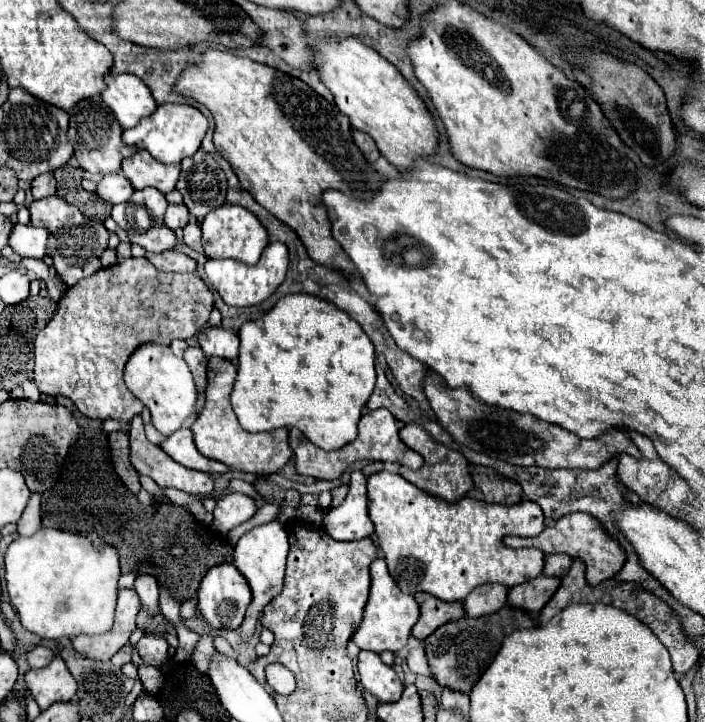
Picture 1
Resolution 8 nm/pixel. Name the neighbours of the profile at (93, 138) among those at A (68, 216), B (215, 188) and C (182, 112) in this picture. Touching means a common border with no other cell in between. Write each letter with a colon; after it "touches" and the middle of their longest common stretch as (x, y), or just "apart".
A: apart
B: apart
C: touches (120, 137)

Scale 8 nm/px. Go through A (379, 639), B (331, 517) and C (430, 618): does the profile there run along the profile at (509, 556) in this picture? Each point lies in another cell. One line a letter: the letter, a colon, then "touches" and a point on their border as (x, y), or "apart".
A: touches (395, 580)
B: touches (368, 506)
C: touches (437, 597)

